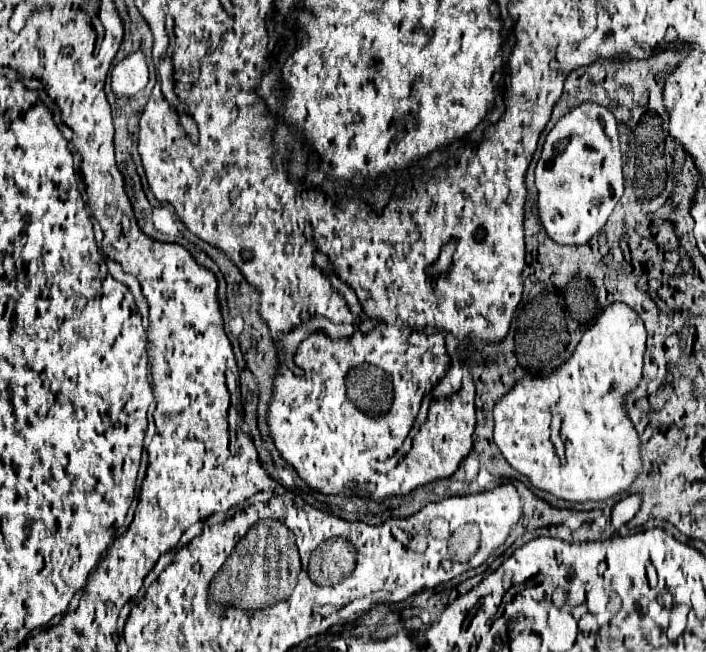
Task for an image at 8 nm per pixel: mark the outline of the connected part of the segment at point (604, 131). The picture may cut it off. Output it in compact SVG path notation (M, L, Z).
M581 103L549 131L535 167L539 217L553 241L583 245L603 229L623 195L623 157L613 113L597 103Z

